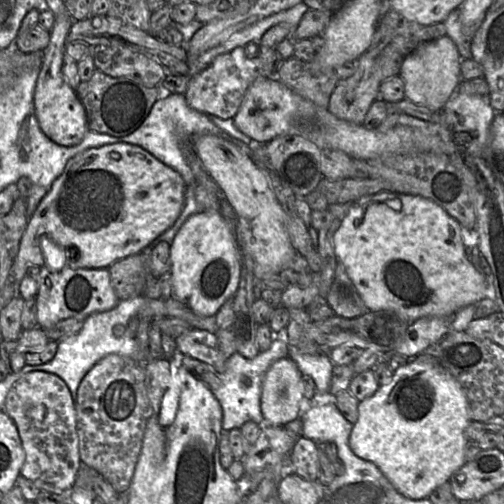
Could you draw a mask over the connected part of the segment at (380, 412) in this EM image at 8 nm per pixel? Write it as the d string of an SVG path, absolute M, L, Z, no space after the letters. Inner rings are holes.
M420 354L399 367L391 381L380 386L375 394L360 401L349 446L356 456L375 464L399 493L422 500L466 463L466 430L470 422L468 401L460 383L434 357Z

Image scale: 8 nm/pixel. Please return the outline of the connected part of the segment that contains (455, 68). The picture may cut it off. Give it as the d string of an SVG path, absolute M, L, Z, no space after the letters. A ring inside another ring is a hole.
M447 35L419 45L404 57L399 73L405 85L405 98L433 111L442 110L462 80L461 60L457 46Z

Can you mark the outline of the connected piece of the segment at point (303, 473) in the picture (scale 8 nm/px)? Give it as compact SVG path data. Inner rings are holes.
M299 437L289 454L292 472L306 480L316 481L318 477L318 444L305 437Z

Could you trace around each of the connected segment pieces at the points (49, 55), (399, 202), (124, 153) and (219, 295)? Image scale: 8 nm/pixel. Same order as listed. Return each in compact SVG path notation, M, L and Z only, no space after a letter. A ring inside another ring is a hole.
M68 11L55 16L54 26L49 32L49 44L43 50L44 59L34 91L35 114L41 130L49 139L62 146L79 144L89 132L85 108L75 90L66 83L61 72L67 35L73 21Z
M380 192L360 198L346 207L333 236L335 254L370 311L389 310L406 322L438 316L452 318L465 306L490 296L486 277L471 263L462 239L462 226L440 205L422 196Z
M119 142L119 143L113 143L113 144L106 144L106 145L100 146L100 147L90 148L90 149L87 149L87 150L73 156L67 162L62 174L53 182L51 187L48 189L46 195L42 198L39 205L37 206L35 211L30 215L30 217L28 219L26 229L25 229L23 236L21 238L21 241L20 241L19 251L18 251L18 254L16 256L16 259L15 259L15 262L13 265L13 278L14 278L14 282L16 285L16 291L17 291L17 286L21 282L21 280L23 279L26 270L31 266L37 266L37 267L43 267L45 265L47 266L47 258L48 259L51 258L50 256L51 256L51 253L53 250L61 249L65 252L68 252L71 259L68 261L67 267L71 268L71 269L77 269L77 268L109 268L113 263L115 263L118 260L126 258L130 255L140 253L145 247L150 245L155 239L157 239L161 234L163 234L166 230L168 230L175 223L175 221L177 220L177 218L180 216L180 214L182 212L182 209L184 206L184 200L185 200L185 183L184 183L182 176L176 170L174 170L170 166L164 164L163 162L161 162L159 159L157 159L155 156L153 156L151 153L149 153L145 149L141 148L140 146L129 144L129 143L124 143L124 142Z
M200 211L187 218L187 220L182 224L178 232L176 233L173 241L170 244L170 259L171 259L171 274L172 274L172 291L173 296L178 301L189 307L195 314L202 317L215 316L219 308L228 299L234 297L240 280L240 260L239 251L236 246L234 236L225 221L225 219L216 211Z

